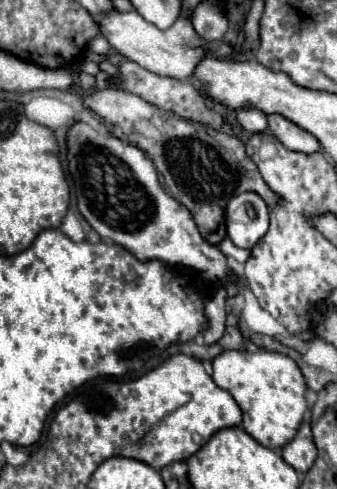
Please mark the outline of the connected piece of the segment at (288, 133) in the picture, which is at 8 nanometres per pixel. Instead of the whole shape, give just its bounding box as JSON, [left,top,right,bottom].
[268,115,320,153]

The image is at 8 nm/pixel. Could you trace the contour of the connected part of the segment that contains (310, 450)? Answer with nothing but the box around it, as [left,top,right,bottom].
[282,421,316,473]

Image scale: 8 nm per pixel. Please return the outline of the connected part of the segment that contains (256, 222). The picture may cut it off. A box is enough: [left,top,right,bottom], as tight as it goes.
[226,193,268,249]

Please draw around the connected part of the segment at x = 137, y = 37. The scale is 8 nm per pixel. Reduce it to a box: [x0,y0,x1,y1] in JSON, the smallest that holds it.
[96,9,206,79]

